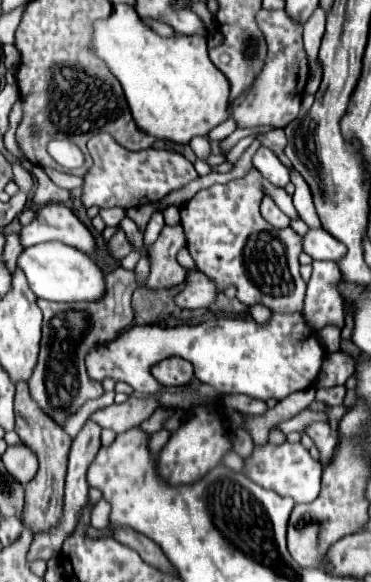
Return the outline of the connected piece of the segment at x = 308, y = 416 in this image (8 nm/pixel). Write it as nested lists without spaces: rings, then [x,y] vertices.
[[[300,412],[296,414],[294,418],[278,424],[278,428],[282,428],[282,432],[298,432],[298,434],[304,434],[306,432],[306,424],[310,424],[310,420],[322,420],[322,422],[328,422],[328,416],[324,412]]]

